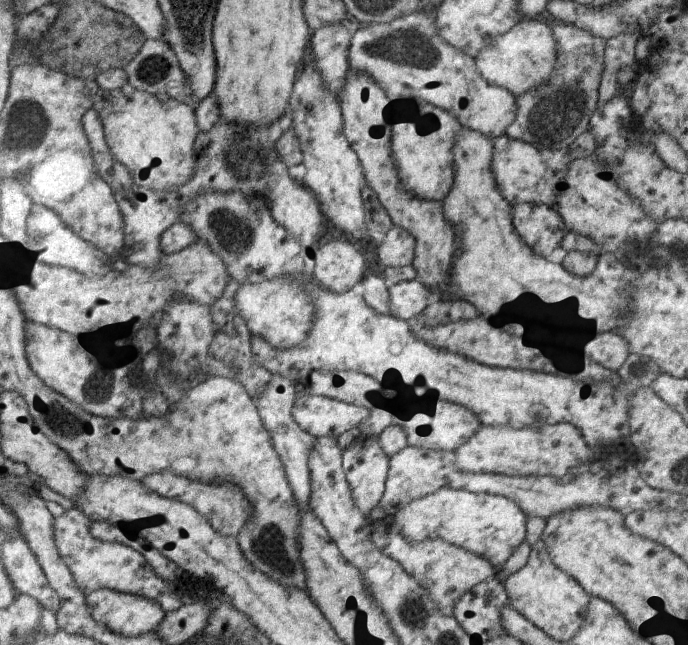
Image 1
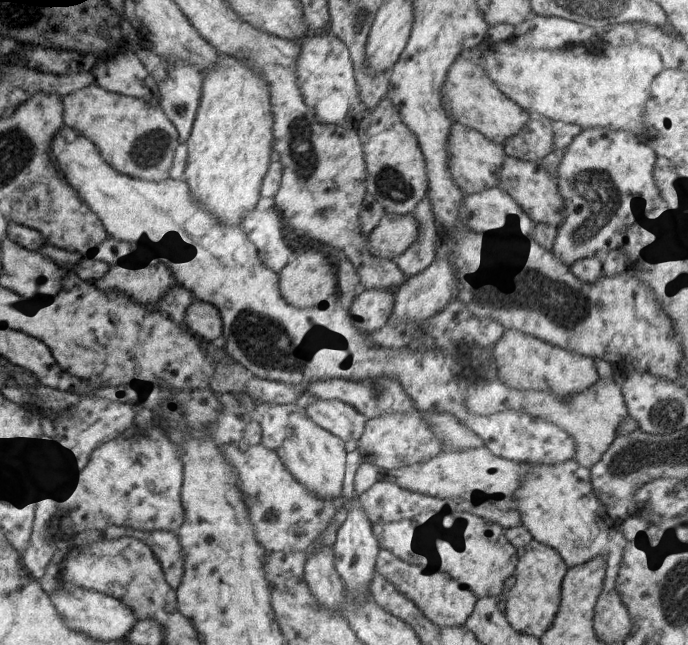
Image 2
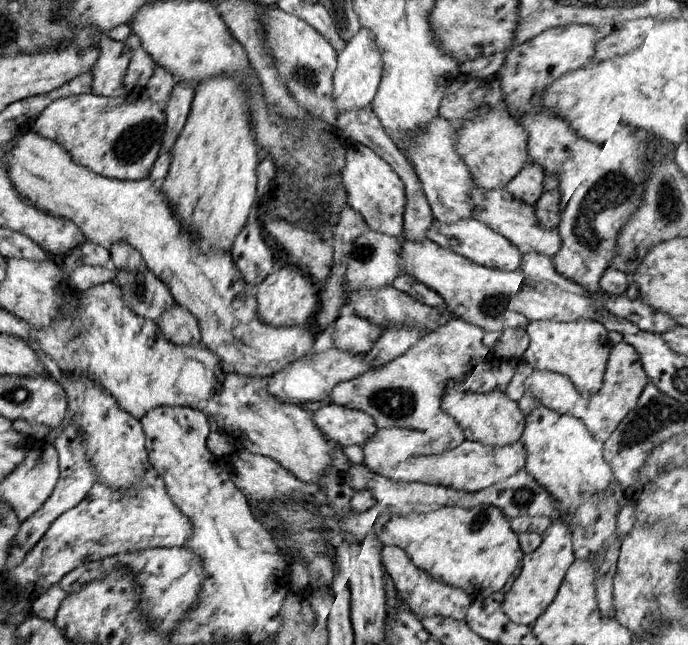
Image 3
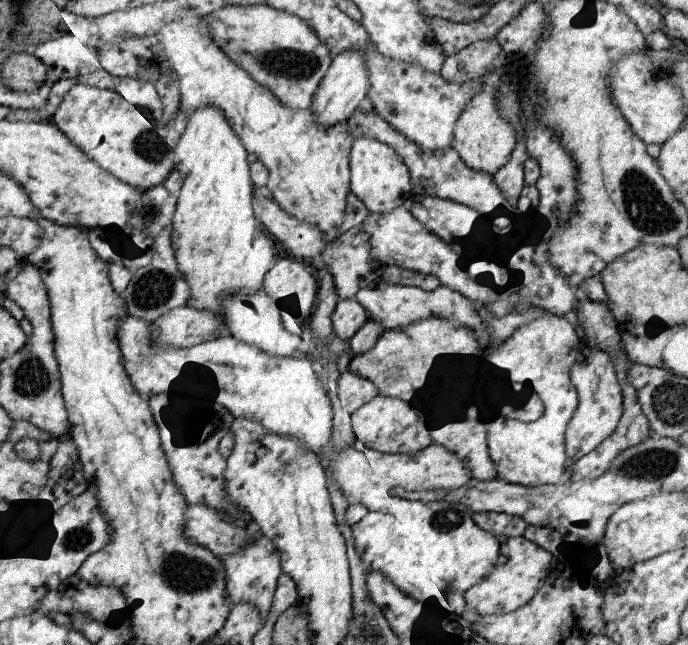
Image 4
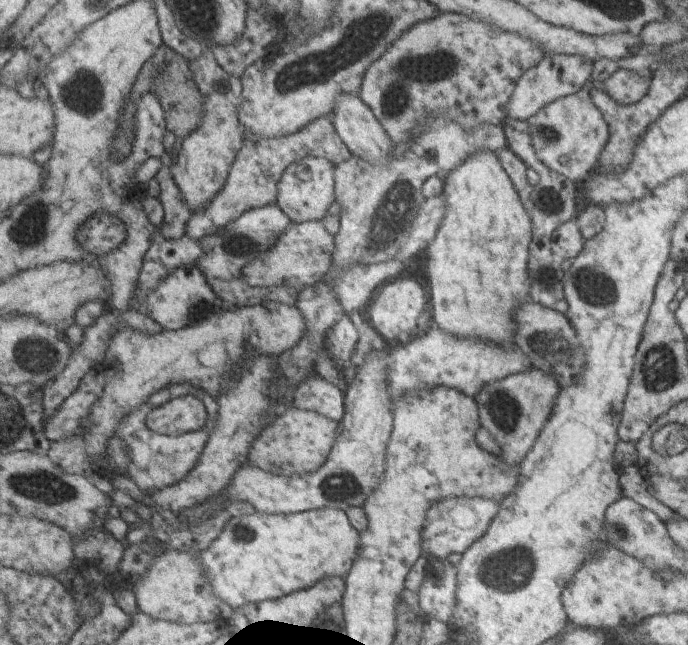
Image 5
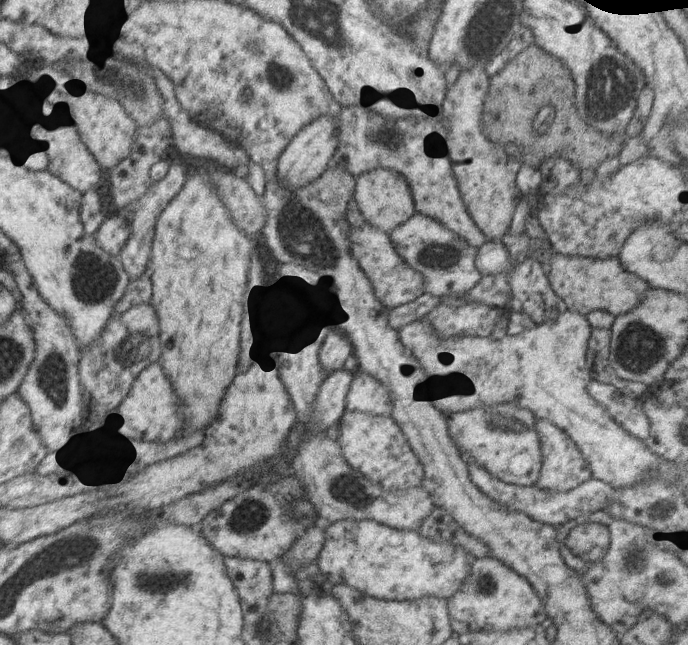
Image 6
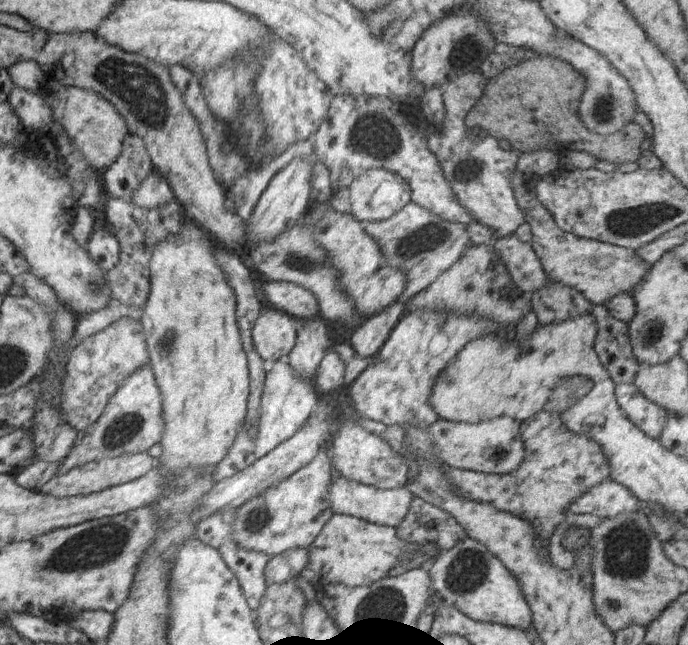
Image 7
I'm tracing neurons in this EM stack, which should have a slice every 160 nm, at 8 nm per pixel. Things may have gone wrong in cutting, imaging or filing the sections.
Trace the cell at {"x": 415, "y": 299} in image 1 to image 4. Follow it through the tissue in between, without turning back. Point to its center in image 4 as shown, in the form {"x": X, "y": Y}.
{"x": 350, "y": 315}

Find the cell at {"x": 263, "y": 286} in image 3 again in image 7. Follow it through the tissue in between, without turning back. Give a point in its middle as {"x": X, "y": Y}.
{"x": 274, "y": 335}

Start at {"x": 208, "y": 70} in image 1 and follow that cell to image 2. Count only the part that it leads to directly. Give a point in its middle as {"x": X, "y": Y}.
{"x": 181, "y": 97}

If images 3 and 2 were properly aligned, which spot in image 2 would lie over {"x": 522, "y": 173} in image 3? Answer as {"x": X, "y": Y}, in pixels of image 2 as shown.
{"x": 518, "y": 146}

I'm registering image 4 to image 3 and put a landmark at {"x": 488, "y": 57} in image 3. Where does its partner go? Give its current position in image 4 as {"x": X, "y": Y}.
{"x": 493, "y": 20}

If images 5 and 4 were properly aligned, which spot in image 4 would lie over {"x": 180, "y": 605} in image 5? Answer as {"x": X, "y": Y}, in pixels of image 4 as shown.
{"x": 499, "y": 593}

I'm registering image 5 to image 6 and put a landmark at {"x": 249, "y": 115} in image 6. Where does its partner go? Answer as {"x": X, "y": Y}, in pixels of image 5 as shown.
{"x": 442, "y": 128}

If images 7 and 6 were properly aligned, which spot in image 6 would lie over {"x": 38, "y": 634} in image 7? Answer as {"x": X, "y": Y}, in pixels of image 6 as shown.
{"x": 17, "y": 641}

